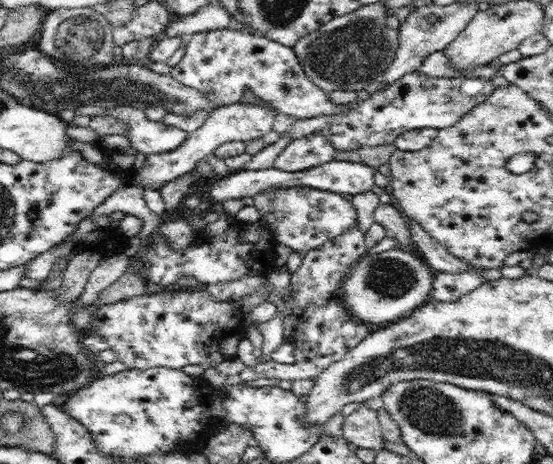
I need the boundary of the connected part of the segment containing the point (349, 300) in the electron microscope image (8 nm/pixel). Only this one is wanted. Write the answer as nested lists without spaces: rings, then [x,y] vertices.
[[[396,247],[373,255],[365,252],[341,282],[342,298],[346,309],[359,321],[384,327],[425,305],[434,277],[434,271],[420,256]]]

